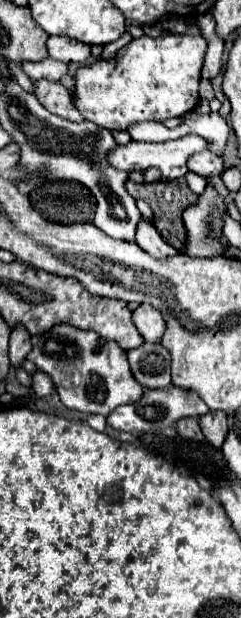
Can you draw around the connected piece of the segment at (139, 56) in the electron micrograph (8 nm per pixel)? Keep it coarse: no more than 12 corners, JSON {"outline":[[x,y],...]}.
{"outline":[[133,39],[75,73],[83,119],[109,131],[199,103],[207,43]]}

